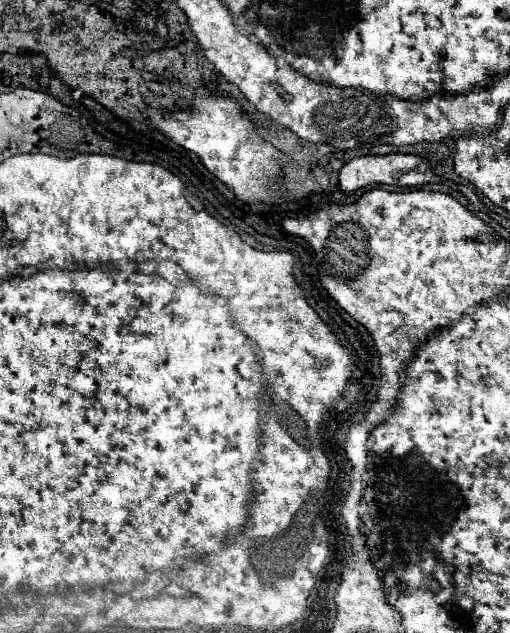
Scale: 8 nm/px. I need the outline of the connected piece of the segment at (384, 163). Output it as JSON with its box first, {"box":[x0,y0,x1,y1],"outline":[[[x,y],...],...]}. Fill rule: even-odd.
{"box":[340,154,434,194],"outline":[[[386,154],[386,156],[360,156],[346,162],[340,170],[340,188],[346,194],[352,194],[360,188],[372,186],[372,184],[394,184],[394,186],[422,186],[434,182],[434,174],[430,172],[424,158],[416,154]]]}

